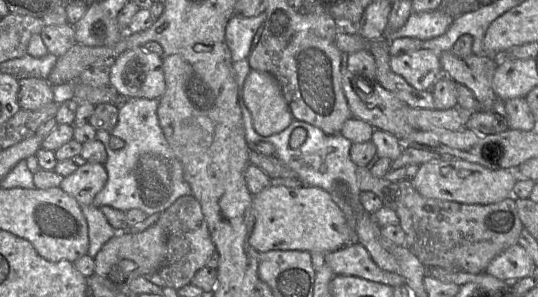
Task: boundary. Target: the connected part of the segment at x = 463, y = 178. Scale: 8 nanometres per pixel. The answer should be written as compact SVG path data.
M447 157L419 165L417 174L410 181L413 187L424 197L455 201L464 204L493 204L513 196L513 187L519 177L519 171L518 174L514 174L506 169L494 170L478 163Z

